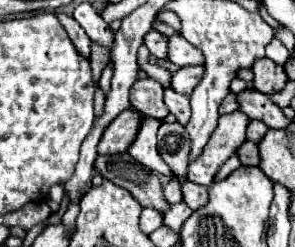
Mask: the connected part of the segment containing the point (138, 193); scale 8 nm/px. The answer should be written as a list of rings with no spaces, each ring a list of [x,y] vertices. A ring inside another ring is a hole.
[[[128,152],[114,156],[98,156],[94,166],[106,180],[116,182],[118,186],[122,184],[140,202],[142,208],[154,208],[160,214],[166,214],[170,210],[158,174],[146,170],[146,166],[142,166],[140,162],[134,162]]]

